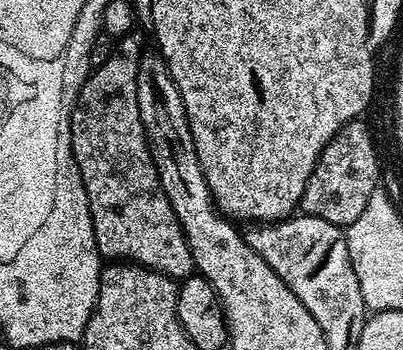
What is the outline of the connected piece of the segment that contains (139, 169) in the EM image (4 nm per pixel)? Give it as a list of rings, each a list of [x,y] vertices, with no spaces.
[[[133,34],[120,37],[111,58],[107,58],[103,66],[92,69],[73,106],[73,117],[67,134],[71,138],[73,157],[79,166],[83,186],[87,190],[95,242],[102,257],[109,262],[142,264],[165,276],[184,278],[194,271],[193,259],[175,218],[175,210],[171,210],[171,202],[167,202],[167,194],[163,194],[161,179],[149,153],[149,141],[145,139],[145,127],[139,114],[135,90],[137,67],[143,55],[143,47],[135,37]]]

